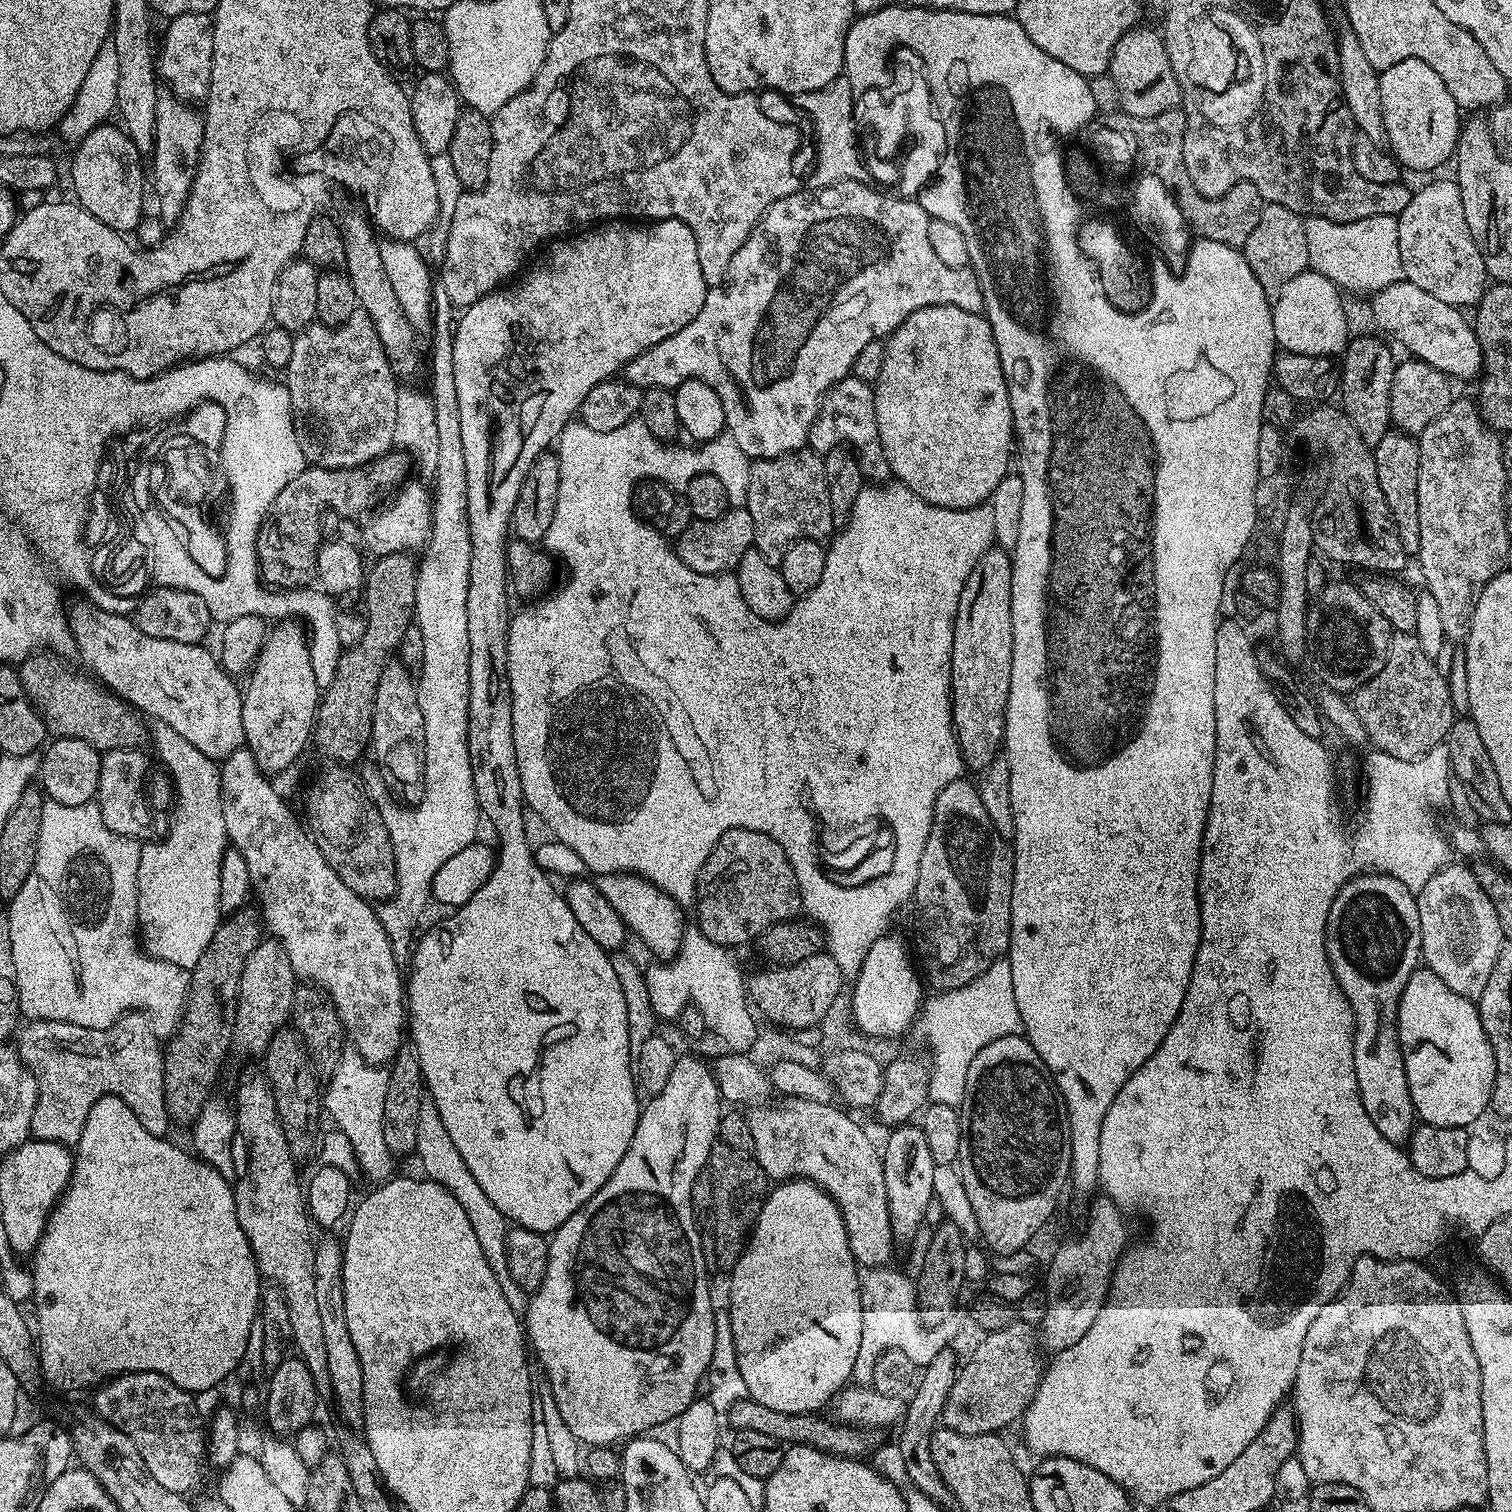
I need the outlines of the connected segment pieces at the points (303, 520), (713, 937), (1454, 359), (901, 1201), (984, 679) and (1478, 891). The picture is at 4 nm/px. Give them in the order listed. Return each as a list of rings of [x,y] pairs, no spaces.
[[[393,450],[360,468],[305,466],[302,474],[275,498],[260,528],[262,533],[256,549],[261,579],[280,590],[311,585],[316,578],[316,555],[322,543],[320,519],[324,516],[324,508],[333,508],[344,516],[370,511],[409,479],[408,460],[407,451]]]
[[[731,828],[718,838],[714,850],[710,850],[710,858],[700,871],[700,877],[696,883],[696,908],[695,927],[700,929],[701,934],[716,944],[731,946],[735,939],[742,940],[751,936],[759,927],[774,920],[783,919],[789,913],[796,911],[797,897],[795,881],[792,880],[788,865],[785,864],[781,855],[782,846],[774,842],[766,834],[758,830],[746,830],[745,828]]]
[[[1402,279],[1371,293],[1372,316],[1385,337],[1393,336],[1409,357],[1426,362],[1449,378],[1475,381],[1481,375],[1481,354],[1475,327],[1455,304],[1442,302],[1434,294],[1426,294],[1409,280]]]
[[[916,1124],[899,1125],[882,1150],[883,1174],[886,1178],[887,1209],[890,1210],[893,1241],[900,1246],[909,1243],[909,1235],[919,1232],[934,1198],[933,1182],[936,1165],[930,1155],[926,1136]]]
[[[993,546],[974,562],[974,570],[970,570],[958,598],[952,651],[952,724],[969,769],[988,767],[1003,743],[1004,711],[1010,698],[1010,662],[1014,654],[1011,589],[1012,557],[1005,549]]]
[[[1450,862],[1438,870],[1438,874],[1434,874],[1434,878],[1430,878],[1430,882],[1426,882],[1426,886],[1415,893],[1420,923],[1420,954],[1427,962],[1428,969],[1438,974],[1438,978],[1442,978],[1442,982],[1446,982],[1454,994],[1462,994],[1462,998],[1475,1002],[1482,998],[1482,990],[1494,970],[1498,946],[1502,946],[1505,940],[1504,931],[1498,922],[1498,910],[1494,910],[1494,902],[1490,902],[1486,890],[1482,890],[1471,867],[1467,863],[1456,863]]]

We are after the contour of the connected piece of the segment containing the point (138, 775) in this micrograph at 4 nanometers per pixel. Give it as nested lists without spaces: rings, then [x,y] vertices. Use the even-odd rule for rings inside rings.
[[[119,748],[101,755],[95,803],[100,806],[102,822],[106,822],[106,826],[110,826],[114,834],[144,842],[151,837],[148,835],[152,832],[152,812],[148,809],[147,798],[144,797],[148,760],[142,753],[140,748]]]

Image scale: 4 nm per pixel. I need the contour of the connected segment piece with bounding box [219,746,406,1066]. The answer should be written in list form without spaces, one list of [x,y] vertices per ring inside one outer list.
[[[247,746],[234,750],[234,754],[230,754],[219,765],[219,770],[220,789],[222,790],[222,818],[226,818],[228,842],[235,852],[242,854],[242,858],[246,862],[250,882],[252,883],[254,900],[258,905],[263,927],[267,929],[267,931],[269,928],[269,930],[272,931],[269,933],[280,941],[281,946],[286,950],[286,958],[290,958],[290,966],[295,970],[297,977],[299,977],[301,981],[315,986],[330,1001],[340,1020],[343,1031],[346,1033],[347,1039],[349,1040],[350,1038],[356,1043],[356,1048],[354,1048],[355,1055],[360,1056],[361,1059],[364,1060],[364,1063],[373,1066],[391,1065],[393,1058],[400,1053],[400,1049],[406,1040],[406,980],[402,972],[400,976],[400,968],[396,965],[396,955],[398,955],[397,949],[392,948],[391,940],[387,936],[386,930],[383,929],[382,922],[377,916],[377,909],[373,907],[369,901],[363,900],[358,894],[354,894],[354,890],[350,890],[350,886],[346,886],[342,882],[342,878],[338,878],[338,874],[334,874],[334,870],[326,862],[322,850],[318,850],[315,840],[312,839],[307,827],[302,823],[301,817],[299,820],[299,818],[292,813],[291,806],[280,797],[279,790],[268,781],[271,779],[260,771],[254,754]]]

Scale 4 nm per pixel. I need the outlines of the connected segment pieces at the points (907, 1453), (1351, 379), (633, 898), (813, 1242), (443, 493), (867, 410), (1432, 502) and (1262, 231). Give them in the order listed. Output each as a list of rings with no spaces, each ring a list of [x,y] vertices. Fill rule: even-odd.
[[[940,1350],[924,1366],[922,1375],[917,1379],[914,1395],[908,1401],[907,1414],[901,1421],[900,1438],[896,1440],[896,1446],[902,1450],[902,1458],[905,1459],[906,1474],[909,1483],[915,1488],[927,1494],[932,1501],[937,1503],[945,1511],[955,1511],[959,1504],[953,1492],[946,1486],[945,1480],[938,1473],[938,1466],[934,1463],[930,1442],[932,1433],[935,1432],[946,1396],[954,1384],[954,1378],[958,1371],[955,1358],[946,1350]]]
[[[1353,335],[1342,353],[1342,367],[1338,372],[1338,399],[1341,400],[1339,403],[1350,422],[1354,422],[1354,430],[1358,430],[1362,442],[1366,442],[1366,446],[1373,450],[1390,431],[1390,390],[1398,363],[1397,357],[1392,357],[1391,350],[1383,344],[1385,341],[1379,335],[1376,336]]]
[[[605,873],[596,882],[603,896],[620,910],[629,929],[650,948],[659,961],[671,961],[681,948],[686,922],[683,905],[672,896],[656,888],[651,881],[635,874]]]
[[[799,1185],[784,1188],[769,1200],[764,1220],[772,1216],[772,1224],[780,1228],[784,1220],[788,1220],[788,1224],[800,1220],[796,1212],[808,1212],[808,1216],[804,1216],[808,1228],[800,1228],[800,1232],[757,1232],[754,1228],[751,1231],[743,1263],[736,1272],[734,1350],[750,1399],[786,1414],[816,1414],[828,1403],[831,1405],[852,1378],[858,1346],[862,1343],[860,1274],[856,1257],[848,1245],[846,1226],[832,1199],[816,1192],[804,1192]],[[800,1204],[816,1204],[816,1208],[800,1208]]]
[[[446,486],[440,488],[440,498],[431,498],[432,528],[416,569],[416,610],[414,624],[420,628],[420,636],[424,639],[424,665],[418,672],[416,684],[417,698],[421,705],[423,726],[425,730],[424,756],[426,767],[423,771],[422,787],[424,797],[417,802],[416,808],[399,808],[392,804],[388,797],[388,788],[380,776],[381,771],[370,768],[362,776],[369,795],[380,807],[382,818],[386,822],[388,836],[394,846],[394,862],[396,863],[396,893],[400,896],[412,896],[408,904],[416,904],[416,909],[432,899],[432,883],[434,874],[442,870],[442,865],[460,850],[460,834],[454,834],[454,814],[462,816],[462,800],[460,800],[460,736],[462,728],[468,728],[468,639],[466,638],[466,586],[470,570],[470,538],[468,537],[468,518],[463,498],[466,492],[448,492]]]
[[[851,374],[843,376],[836,384],[829,386],[823,398],[820,400],[820,409],[810,426],[807,447],[817,454],[829,452],[831,448],[847,446],[858,453],[860,469],[863,470],[865,477],[872,482],[884,482],[889,479],[888,463],[886,454],[882,450],[882,438],[878,434],[878,414],[874,406],[876,397],[873,385]]]
[[[1453,399],[1450,406],[1446,406],[1446,410],[1442,410],[1442,414],[1438,414],[1438,418],[1434,418],[1434,422],[1430,422],[1430,426],[1426,426],[1426,430],[1418,433],[1418,443],[1420,445],[1420,461],[1418,462],[1418,530],[1420,531],[1420,550],[1418,553],[1418,561],[1420,560],[1420,572],[1424,575],[1426,583],[1426,591],[1434,596],[1438,602],[1439,615],[1442,618],[1442,630],[1444,631],[1445,641],[1460,640],[1467,641],[1470,634],[1470,622],[1474,618],[1474,606],[1478,606],[1478,598],[1482,598],[1482,590],[1500,573],[1505,567],[1504,559],[1508,556],[1508,540],[1510,534],[1506,530],[1506,522],[1504,521],[1504,496],[1510,490],[1508,484],[1508,472],[1504,469],[1504,448],[1500,445],[1501,437],[1493,432],[1484,420],[1480,417],[1479,409],[1475,403],[1472,404],[1468,400]]]
[[[1265,203],[1262,218],[1258,218],[1258,226],[1254,226],[1250,238],[1246,238],[1242,251],[1250,270],[1254,270],[1254,278],[1262,282],[1262,290],[1274,298],[1290,278],[1302,274],[1309,267],[1309,243],[1309,231],[1297,212],[1286,210],[1286,206]]]

